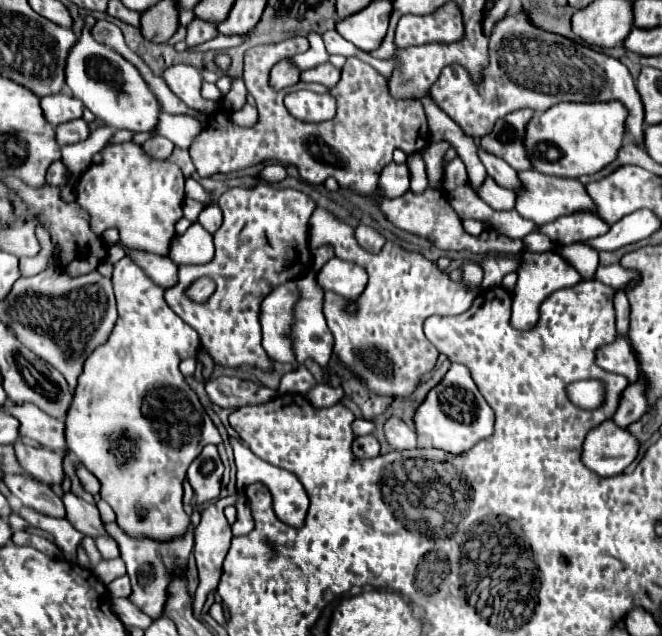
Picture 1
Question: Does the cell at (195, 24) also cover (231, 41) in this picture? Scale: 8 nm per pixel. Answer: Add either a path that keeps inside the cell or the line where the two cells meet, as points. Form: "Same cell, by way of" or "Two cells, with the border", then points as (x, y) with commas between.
Two cells, with the border (189, 48), (193, 48), (195, 46), (198, 46), (199, 44), (208, 42), (221, 34)

